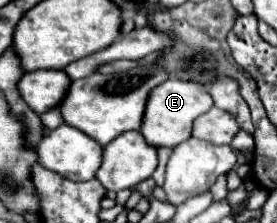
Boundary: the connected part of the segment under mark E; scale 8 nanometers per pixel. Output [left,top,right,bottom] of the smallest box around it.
[141,80,213,148]

